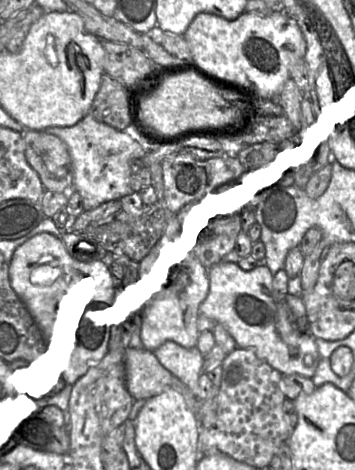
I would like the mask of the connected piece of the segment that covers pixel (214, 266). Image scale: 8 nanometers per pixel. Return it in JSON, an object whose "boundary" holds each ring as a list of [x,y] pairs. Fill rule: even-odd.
{"boundary":[[[218,259],[207,266],[209,290],[199,305],[199,313],[221,323],[234,338],[237,347],[252,350],[282,375],[299,374],[311,378],[320,356],[315,339],[309,332],[282,338],[275,326],[277,301],[271,295],[273,275],[268,267],[258,262],[255,267],[243,270],[233,261]]]}

